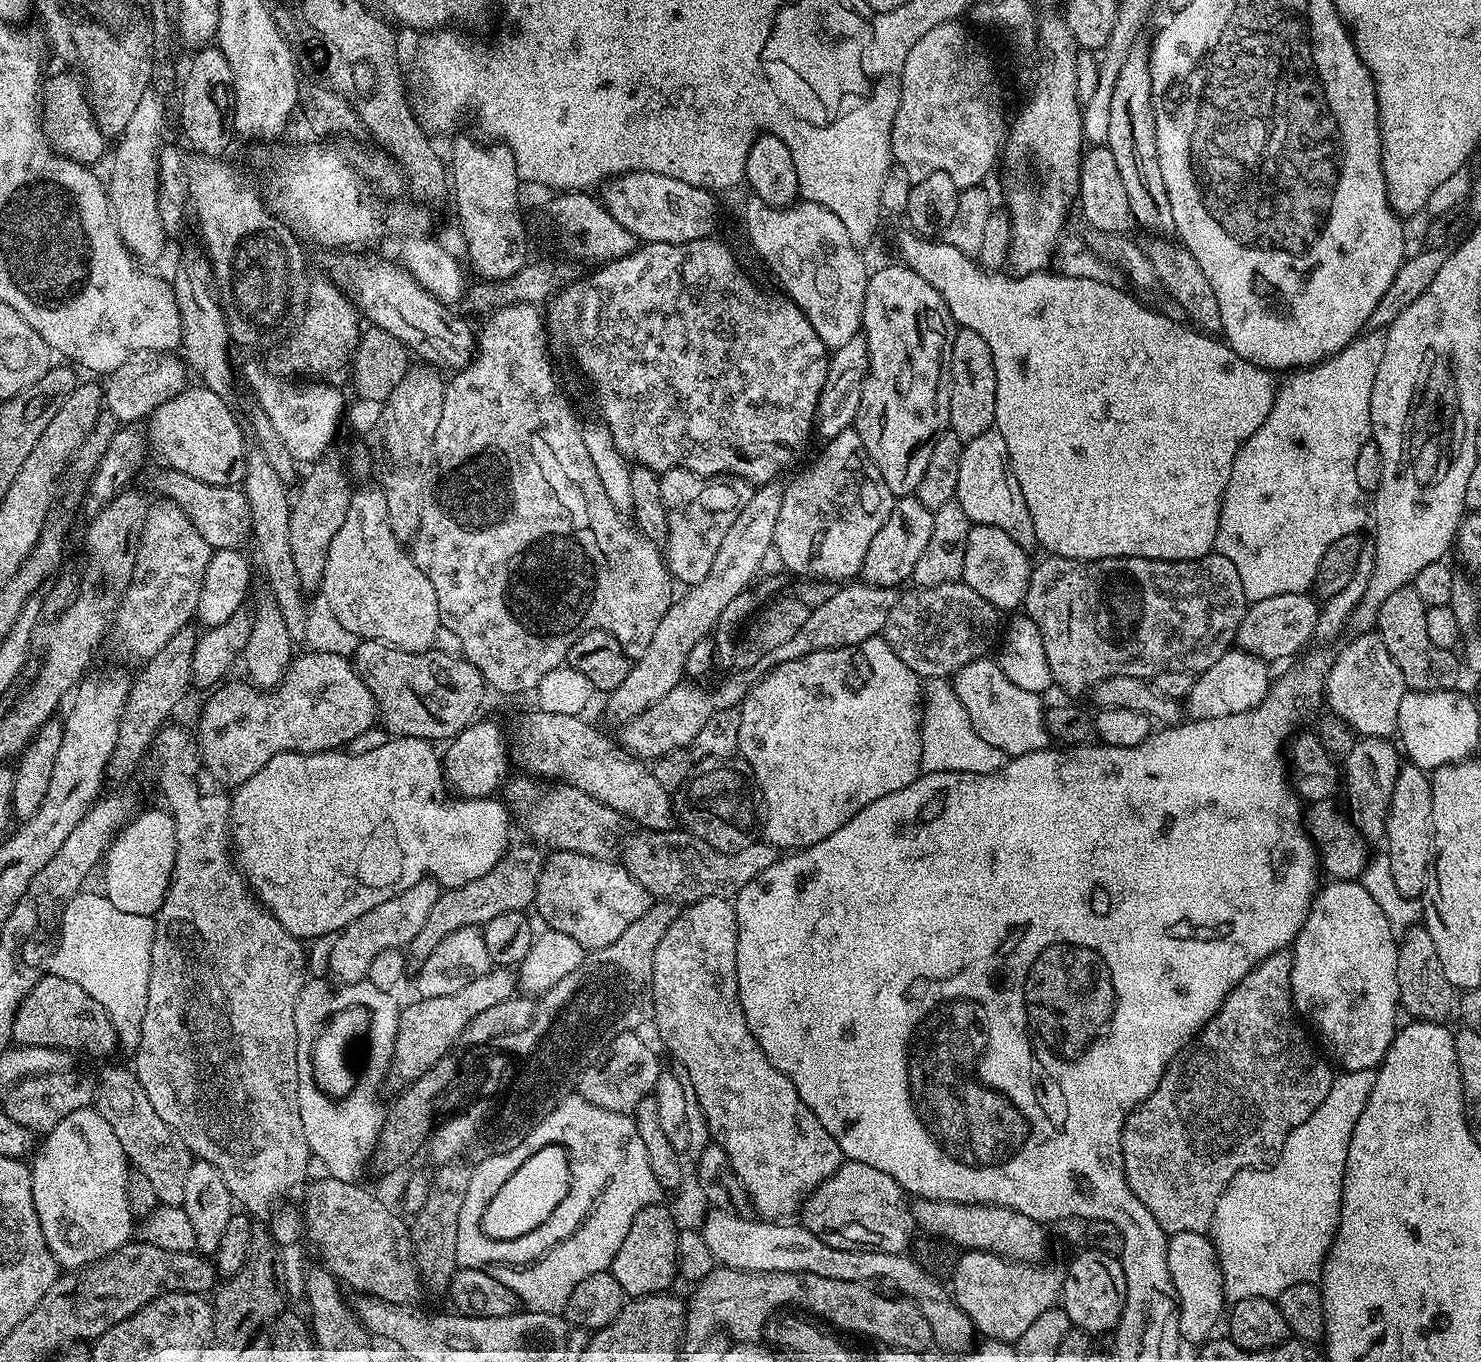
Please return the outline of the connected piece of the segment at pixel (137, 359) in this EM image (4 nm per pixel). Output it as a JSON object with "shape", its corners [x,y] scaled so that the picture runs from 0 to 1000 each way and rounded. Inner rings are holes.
{"shape":[[[94,258],[90,260],[80,272],[72,274],[70,280],[70,286],[70,300],[77,307],[81,308],[82,312],[89,313],[92,308],[99,309],[103,301],[109,298],[115,292],[117,292],[120,289],[128,284],[128,271],[125,265],[121,261],[112,258]]]}

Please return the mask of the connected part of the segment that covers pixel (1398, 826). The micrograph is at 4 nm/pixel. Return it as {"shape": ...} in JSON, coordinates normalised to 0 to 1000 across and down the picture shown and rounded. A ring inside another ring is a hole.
{"shape":[[[948,559],[945,562],[945,568],[941,574],[941,583],[939,586],[937,602],[936,603],[936,627],[939,630],[939,639],[941,641],[941,648],[949,659],[956,661],[966,649],[966,638],[968,634],[968,617],[967,616],[967,574],[965,568],[957,561]]]}

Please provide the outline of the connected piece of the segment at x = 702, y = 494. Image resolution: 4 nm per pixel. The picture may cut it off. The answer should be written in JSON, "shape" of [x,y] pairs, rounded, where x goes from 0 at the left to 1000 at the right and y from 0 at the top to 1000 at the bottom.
{"shape":[[[456,344],[446,349],[446,362],[451,381],[450,413],[458,428],[460,426],[462,430],[467,430],[479,421],[488,395],[498,381],[498,377],[501,377],[504,369],[506,369],[508,360],[508,356],[498,349],[494,350],[492,354],[489,351],[472,349],[463,344]]]}

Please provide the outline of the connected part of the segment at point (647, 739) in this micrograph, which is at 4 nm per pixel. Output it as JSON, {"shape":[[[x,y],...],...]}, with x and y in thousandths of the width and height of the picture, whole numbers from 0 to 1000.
{"shape":[[[504,496],[492,496],[484,505],[475,505],[473,501],[460,501],[452,507],[444,515],[442,515],[436,521],[433,521],[429,526],[421,529],[421,535],[417,540],[417,543],[423,549],[427,555],[436,559],[442,559],[447,554],[452,554],[456,549],[465,549],[471,542],[471,536],[477,533],[477,527],[479,527],[485,521],[496,520],[502,515],[502,510],[505,509],[506,499]]]}

